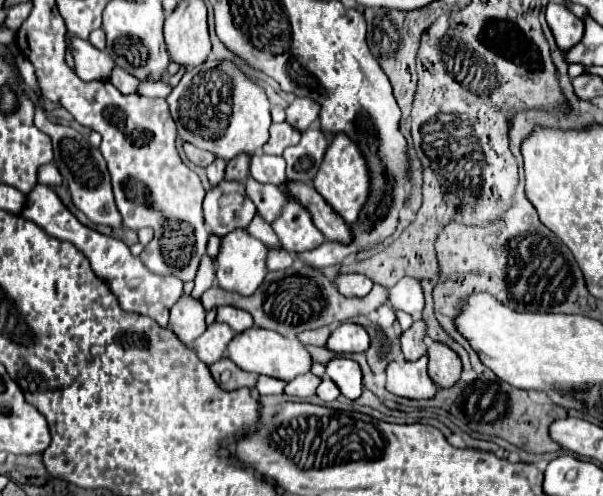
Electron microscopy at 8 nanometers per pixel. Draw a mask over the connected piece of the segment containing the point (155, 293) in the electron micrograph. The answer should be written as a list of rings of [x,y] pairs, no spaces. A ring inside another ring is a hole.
[[[38,183],[30,193],[26,193],[26,203],[24,203],[22,211],[20,211],[20,217],[36,223],[48,235],[52,235],[52,237],[56,237],[60,241],[74,243],[88,257],[94,273],[98,273],[102,279],[108,281],[108,285],[116,293],[120,305],[124,307],[124,311],[134,311],[134,313],[140,313],[140,315],[148,315],[158,325],[166,327],[166,323],[168,323],[168,311],[178,301],[178,297],[182,295],[182,281],[178,277],[152,273],[140,261],[140,257],[136,257],[136,255],[130,253],[130,249],[128,249],[126,243],[122,243],[120,239],[102,235],[102,233],[98,233],[98,231],[82,225],[64,207],[64,203],[58,199],[58,195],[50,187],[46,187],[46,185],[40,185]]]

